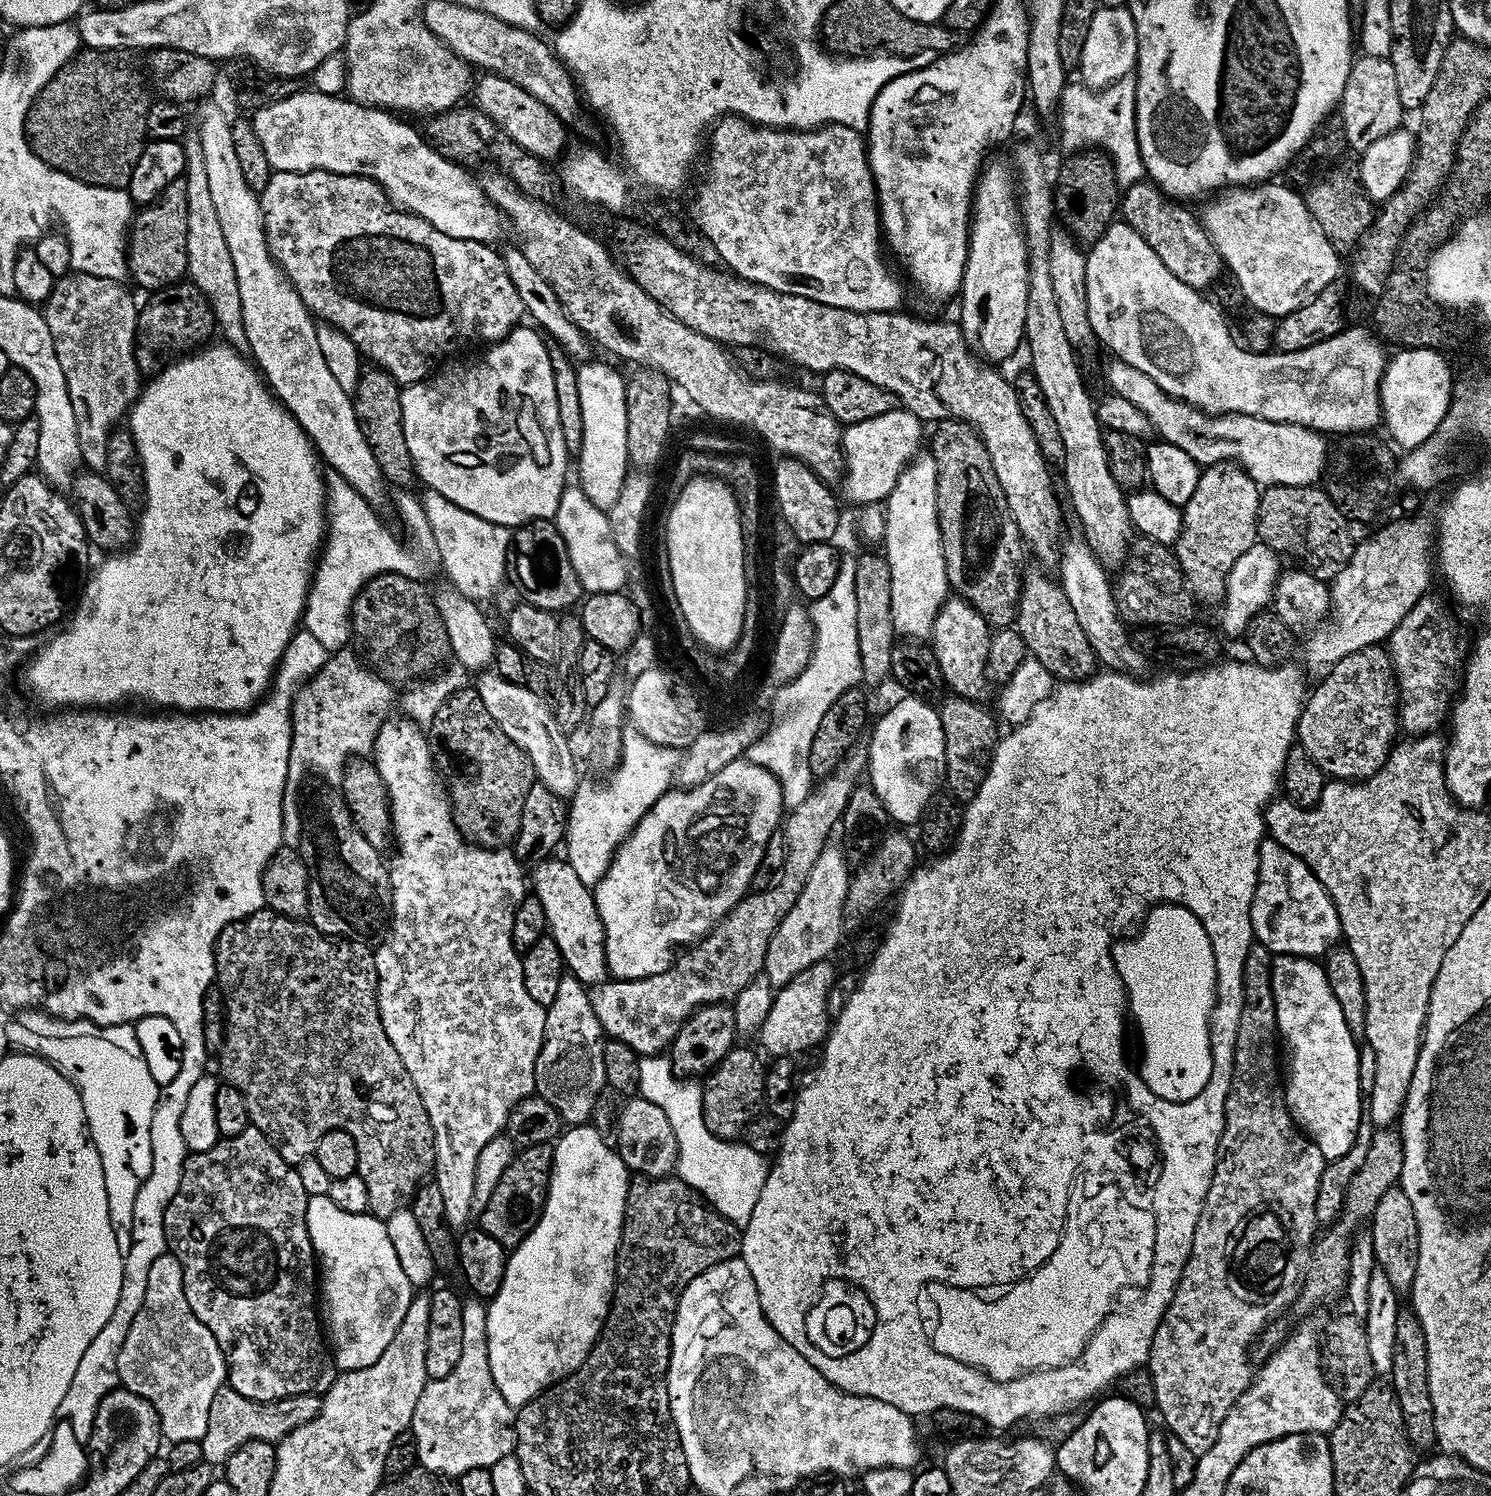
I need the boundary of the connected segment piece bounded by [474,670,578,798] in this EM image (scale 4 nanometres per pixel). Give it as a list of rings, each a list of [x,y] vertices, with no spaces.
[[[494,670],[479,673],[480,681],[474,684],[479,692],[486,710],[490,710],[490,718],[498,722],[502,734],[506,734],[528,756],[532,768],[536,772],[536,780],[543,784],[553,796],[568,798],[578,787],[578,771],[567,746],[567,735],[558,726],[555,711],[535,692],[524,684],[506,682]]]

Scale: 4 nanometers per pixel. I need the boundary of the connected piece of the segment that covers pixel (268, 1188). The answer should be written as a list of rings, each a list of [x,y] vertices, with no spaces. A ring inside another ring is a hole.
[[[250,1126],[242,1134],[238,1134],[237,1136],[226,1136],[217,1140],[214,1146],[210,1146],[210,1150],[188,1153],[188,1157],[184,1160],[184,1165],[182,1166],[182,1182],[178,1186],[178,1194],[174,1194],[174,1198],[166,1210],[166,1218],[164,1219],[164,1233],[166,1234],[166,1242],[168,1243],[168,1252],[178,1260],[182,1268],[186,1302],[190,1304],[190,1310],[194,1312],[198,1318],[198,1322],[202,1322],[202,1326],[206,1326],[206,1330],[210,1330],[210,1334],[214,1334],[214,1338],[222,1350],[226,1365],[227,1387],[238,1390],[238,1394],[242,1394],[242,1398],[250,1398],[251,1400],[262,1402],[263,1404],[275,1404],[277,1400],[281,1400],[282,1398],[290,1398],[291,1396],[306,1394],[307,1392],[323,1394],[327,1392],[329,1386],[336,1381],[336,1377],[338,1375],[338,1369],[335,1361],[333,1360],[333,1353],[330,1351],[329,1345],[326,1343],[325,1333],[322,1331],[322,1316],[318,1311],[318,1259],[315,1250],[312,1248],[310,1230],[307,1229],[308,1198],[309,1195],[306,1192],[305,1187],[302,1186],[302,1181],[299,1178],[297,1169],[293,1167],[293,1165],[287,1164],[282,1158],[282,1154],[278,1154],[278,1150],[273,1146],[273,1144],[269,1142],[256,1128]],[[260,1235],[264,1238],[265,1243],[260,1240],[250,1238],[250,1236]]]

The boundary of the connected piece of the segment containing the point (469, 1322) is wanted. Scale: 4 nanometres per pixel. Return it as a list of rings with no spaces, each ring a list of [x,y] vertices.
[[[480,1298],[472,1299],[476,1300],[465,1299],[462,1306],[462,1358],[458,1358],[458,1366],[454,1366],[446,1378],[428,1381],[422,1390],[422,1398],[418,1398],[418,1406],[414,1406],[410,1429],[410,1436],[416,1439],[419,1467],[453,1478],[466,1474],[466,1470],[490,1469],[500,1458],[513,1455],[516,1447],[514,1408],[499,1393],[490,1370],[490,1357],[487,1353],[488,1304]]]

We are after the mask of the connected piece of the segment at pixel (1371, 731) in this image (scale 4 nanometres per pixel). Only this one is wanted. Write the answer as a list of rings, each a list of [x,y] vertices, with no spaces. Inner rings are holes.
[[[1366,644],[1360,651],[1342,658],[1338,663],[1334,664],[1330,669],[1330,674],[1315,688],[1314,692],[1309,693],[1305,706],[1300,714],[1299,722],[1297,724],[1297,741],[1301,749],[1305,751],[1307,756],[1313,760],[1319,770],[1331,779],[1346,780],[1349,782],[1359,782],[1366,780],[1373,776],[1378,769],[1385,764],[1391,752],[1392,745],[1397,739],[1396,732],[1399,733],[1399,687],[1395,681],[1393,672],[1393,662],[1388,656],[1387,649],[1383,645],[1369,645]]]

